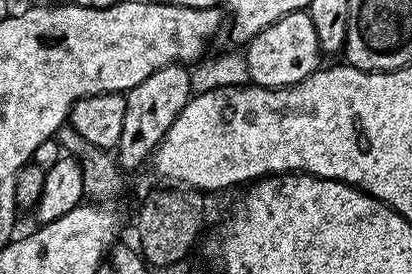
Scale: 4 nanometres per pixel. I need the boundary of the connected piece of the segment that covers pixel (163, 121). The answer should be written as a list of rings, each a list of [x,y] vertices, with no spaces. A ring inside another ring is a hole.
[[[169,64],[144,78],[140,86],[130,89],[125,93],[126,113],[124,114],[124,126],[120,130],[120,142],[116,149],[116,159],[123,169],[138,168],[142,163],[153,157],[164,134],[176,122],[180,110],[184,110],[186,101],[192,95],[190,89],[191,69],[184,64]]]

